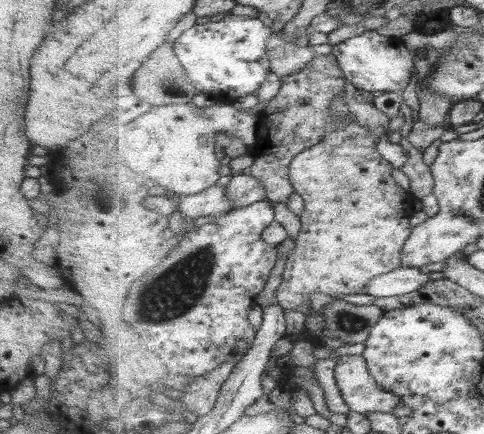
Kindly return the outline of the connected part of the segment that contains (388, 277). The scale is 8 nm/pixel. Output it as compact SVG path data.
M401 266L375 277L367 284L367 293L377 298L403 296L421 290L427 282L431 282L429 273L421 272L417 266Z

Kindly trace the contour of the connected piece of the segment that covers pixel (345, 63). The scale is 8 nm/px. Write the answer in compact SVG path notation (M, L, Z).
M366 30L360 36L337 44L331 55L338 60L346 79L356 89L365 92L402 92L411 84L413 70L416 69L413 56L401 38L389 38L375 31Z

